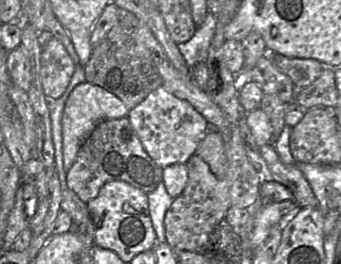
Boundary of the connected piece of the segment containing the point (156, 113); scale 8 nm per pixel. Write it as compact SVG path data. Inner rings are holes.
M162 86L151 91L141 103L129 110L127 117L144 149L161 168L175 163L186 164L212 129L188 101L178 98Z

